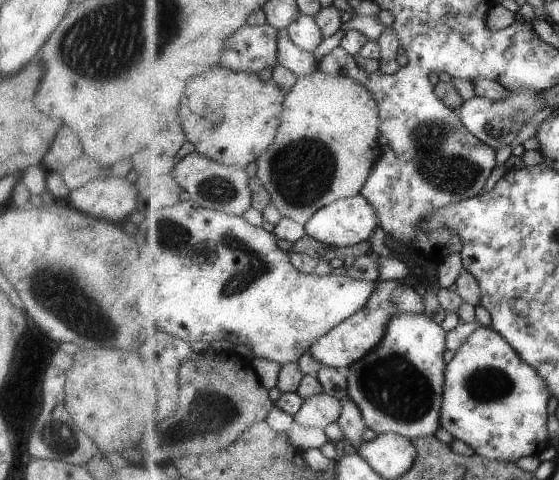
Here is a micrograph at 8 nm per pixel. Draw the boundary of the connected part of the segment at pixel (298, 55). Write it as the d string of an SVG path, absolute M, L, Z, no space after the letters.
M282 28L278 32L278 47L279 64L287 67L298 77L310 75L318 70L319 63L314 53L295 44L289 36L288 28Z

